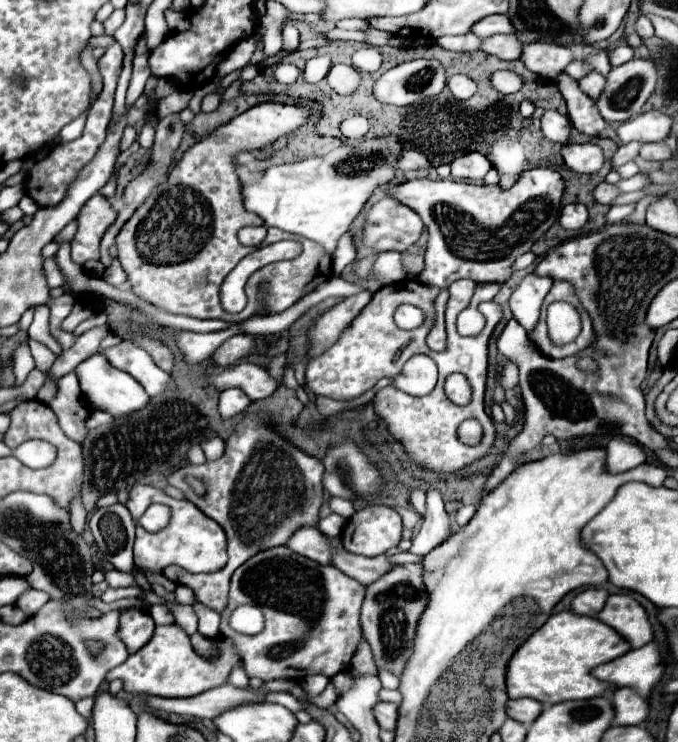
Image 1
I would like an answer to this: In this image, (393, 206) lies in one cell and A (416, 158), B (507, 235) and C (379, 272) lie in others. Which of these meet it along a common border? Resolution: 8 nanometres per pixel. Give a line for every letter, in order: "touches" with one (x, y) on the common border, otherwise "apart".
A: apart
B: touches (409, 207)
C: touches (389, 250)

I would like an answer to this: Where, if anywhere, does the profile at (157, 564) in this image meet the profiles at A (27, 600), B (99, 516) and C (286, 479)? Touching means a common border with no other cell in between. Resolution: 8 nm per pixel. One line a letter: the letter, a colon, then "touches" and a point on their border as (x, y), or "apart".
A: apart
B: touches (132, 546)
C: touches (225, 537)

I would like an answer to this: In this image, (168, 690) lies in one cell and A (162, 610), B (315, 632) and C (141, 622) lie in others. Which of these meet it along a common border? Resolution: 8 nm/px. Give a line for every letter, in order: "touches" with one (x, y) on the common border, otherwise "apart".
A: touches (165, 624)
B: touches (234, 645)
C: touches (146, 643)

